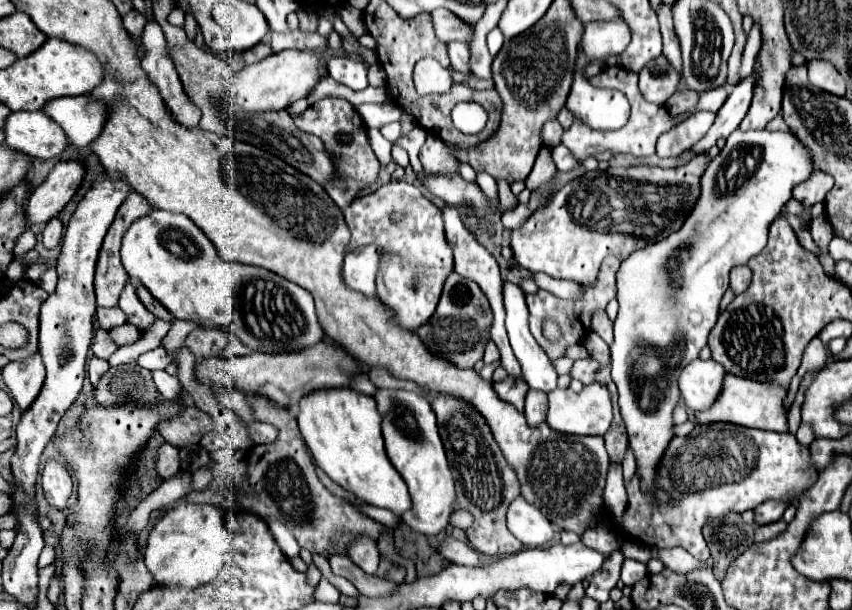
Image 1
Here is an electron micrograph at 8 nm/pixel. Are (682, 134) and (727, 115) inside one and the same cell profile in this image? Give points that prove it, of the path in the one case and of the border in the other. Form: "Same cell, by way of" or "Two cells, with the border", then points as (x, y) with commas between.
Two cells, with the border (692, 150), (713, 126), (716, 112)

